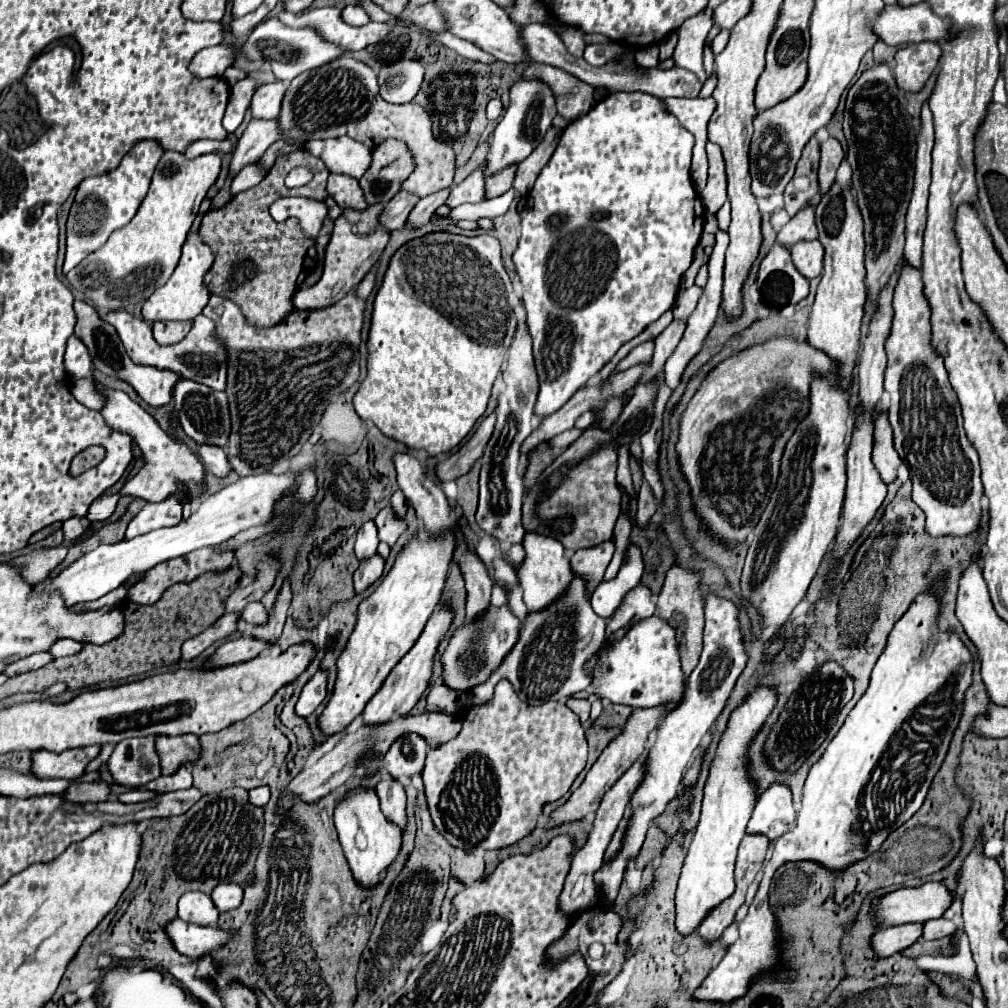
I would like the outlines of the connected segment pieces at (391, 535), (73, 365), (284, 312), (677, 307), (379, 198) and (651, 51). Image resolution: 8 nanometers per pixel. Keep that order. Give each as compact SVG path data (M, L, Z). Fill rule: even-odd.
M390 506L386 510L382 510L376 520L374 520L376 528L378 528L378 540L386 542L390 548L396 544L396 540L402 536L402 532L406 530L406 522L396 518L390 510Z
M78 336L68 338L64 366L72 378L92 378L92 360L86 346L78 340Z
M296 150L292 154L280 156L260 184L240 192L226 206L210 210L204 216L200 234L216 256L214 266L206 274L206 286L210 288L210 294L218 294L236 302L248 320L258 326L274 326L294 310L292 296L310 274L310 270L304 266L310 238L302 232L296 218L288 218L286 222L278 224L272 220L268 208L282 196L302 196L324 202L328 198L328 174L330 170L326 164L322 164L322 160L310 156L306 150ZM296 166L310 168L314 172L314 180L302 188L290 190L284 186L284 178Z
M698 286L684 288L684 290L680 292L680 296L678 296L676 304L672 306L674 318L682 318L682 320L686 320L686 318L694 312L694 308L696 308L696 304L698 304L700 296L702 296L702 288L698 288Z
M394 138L384 140L374 148L372 166L360 180L366 202L370 206L390 202L410 172L414 172L414 158L406 144Z
M650 44L644 48L638 48L634 54L634 62L642 68L658 66L658 44Z

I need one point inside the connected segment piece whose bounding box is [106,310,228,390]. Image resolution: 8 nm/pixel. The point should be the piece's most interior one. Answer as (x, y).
(199, 357)

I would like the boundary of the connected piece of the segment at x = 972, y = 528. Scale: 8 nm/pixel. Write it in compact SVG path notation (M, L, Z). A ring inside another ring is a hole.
M906 266L900 274L896 292L894 292L894 320L892 330L886 340L888 366L884 374L884 390L890 396L890 424L894 428L894 446L902 462L910 468L912 478L912 500L926 514L926 530L930 536L970 536L976 532L982 516L982 482L980 482L980 464L974 446L964 434L962 414L958 398L948 380L948 372L940 356L934 354L930 344L930 306L924 298L924 282L920 270Z

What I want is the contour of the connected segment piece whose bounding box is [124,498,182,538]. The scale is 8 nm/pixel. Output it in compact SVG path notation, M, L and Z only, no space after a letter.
M168 498L166 502L146 504L128 524L124 538L134 538L164 526L176 526L180 520L182 520L182 504L176 498Z

